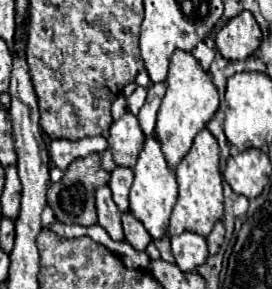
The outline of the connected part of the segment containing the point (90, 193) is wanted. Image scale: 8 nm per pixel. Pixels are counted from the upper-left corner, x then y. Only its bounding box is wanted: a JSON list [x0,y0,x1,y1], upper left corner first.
[48,154,110,226]

